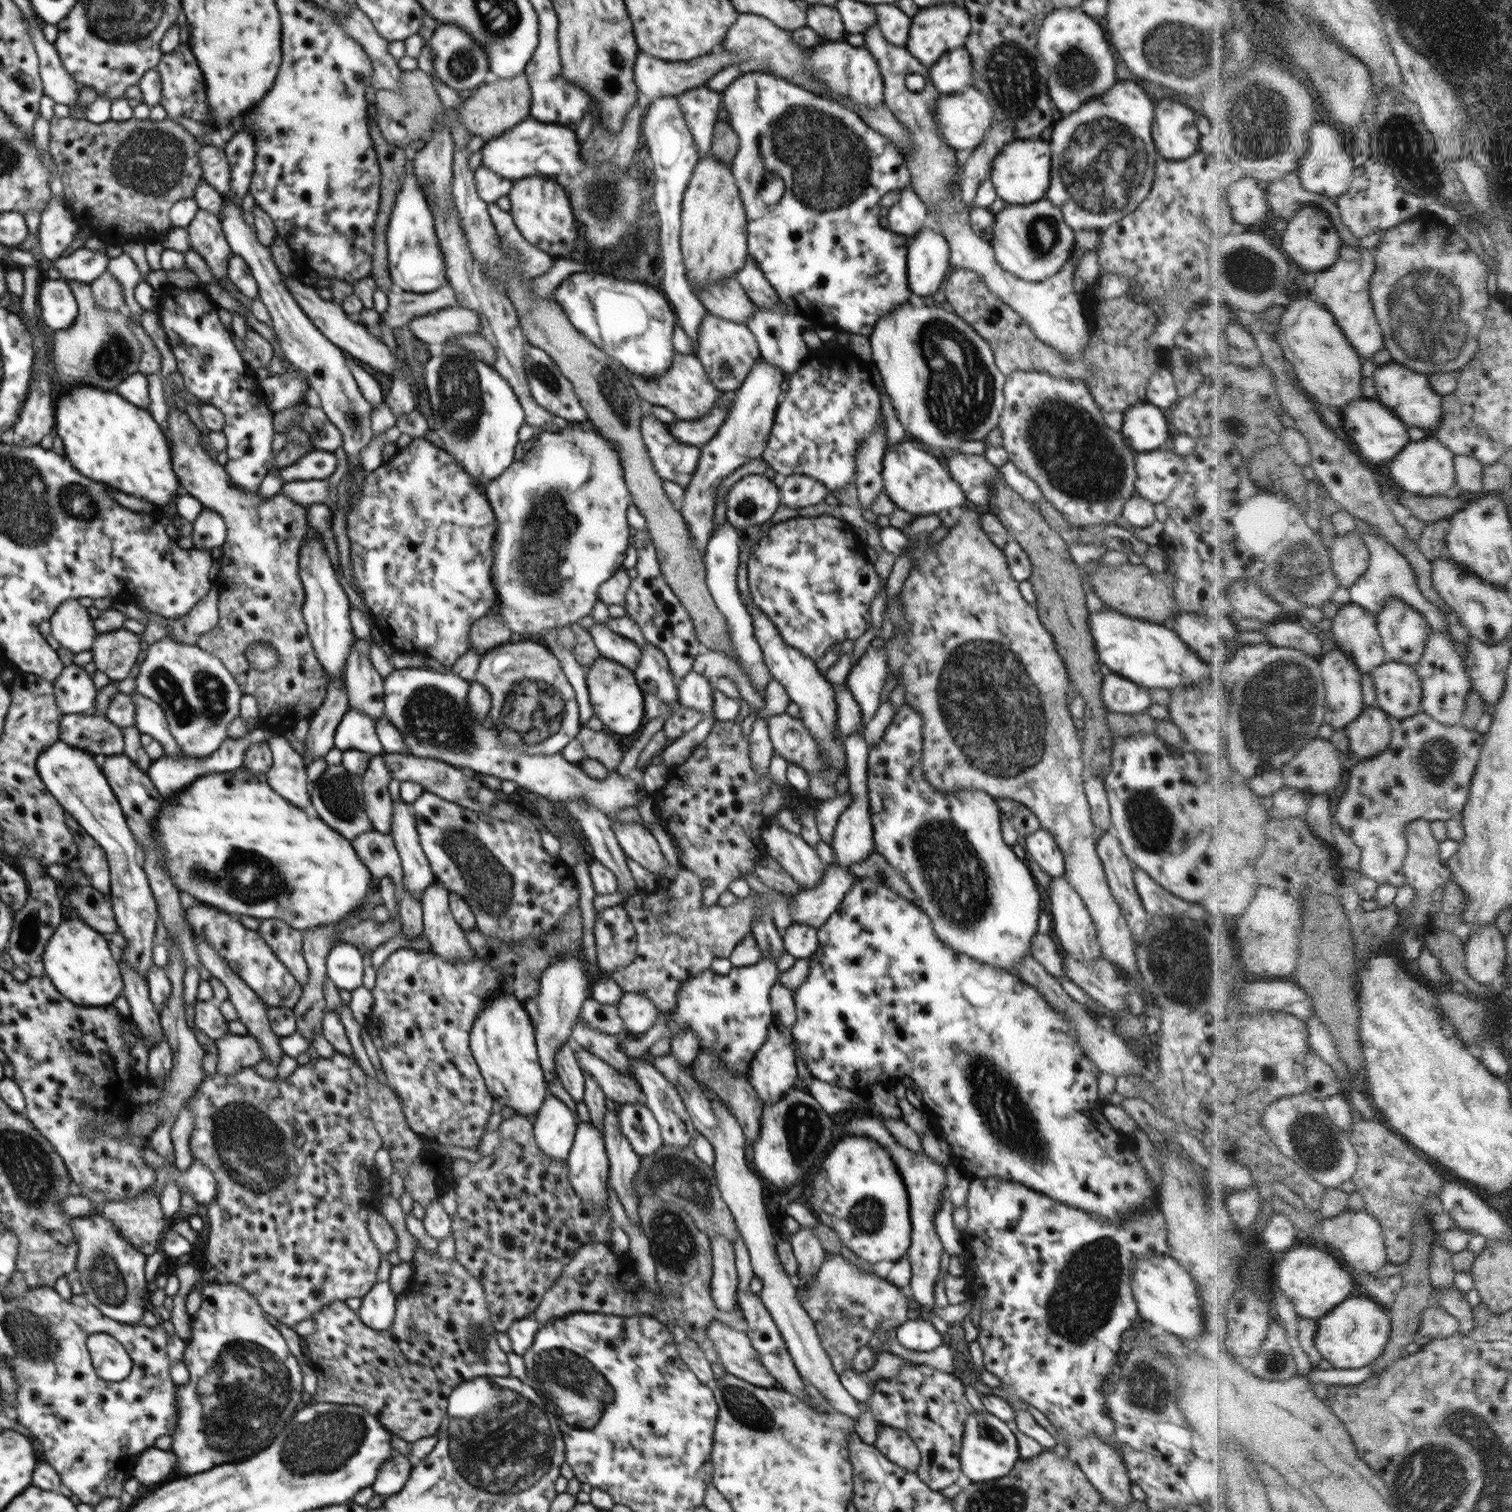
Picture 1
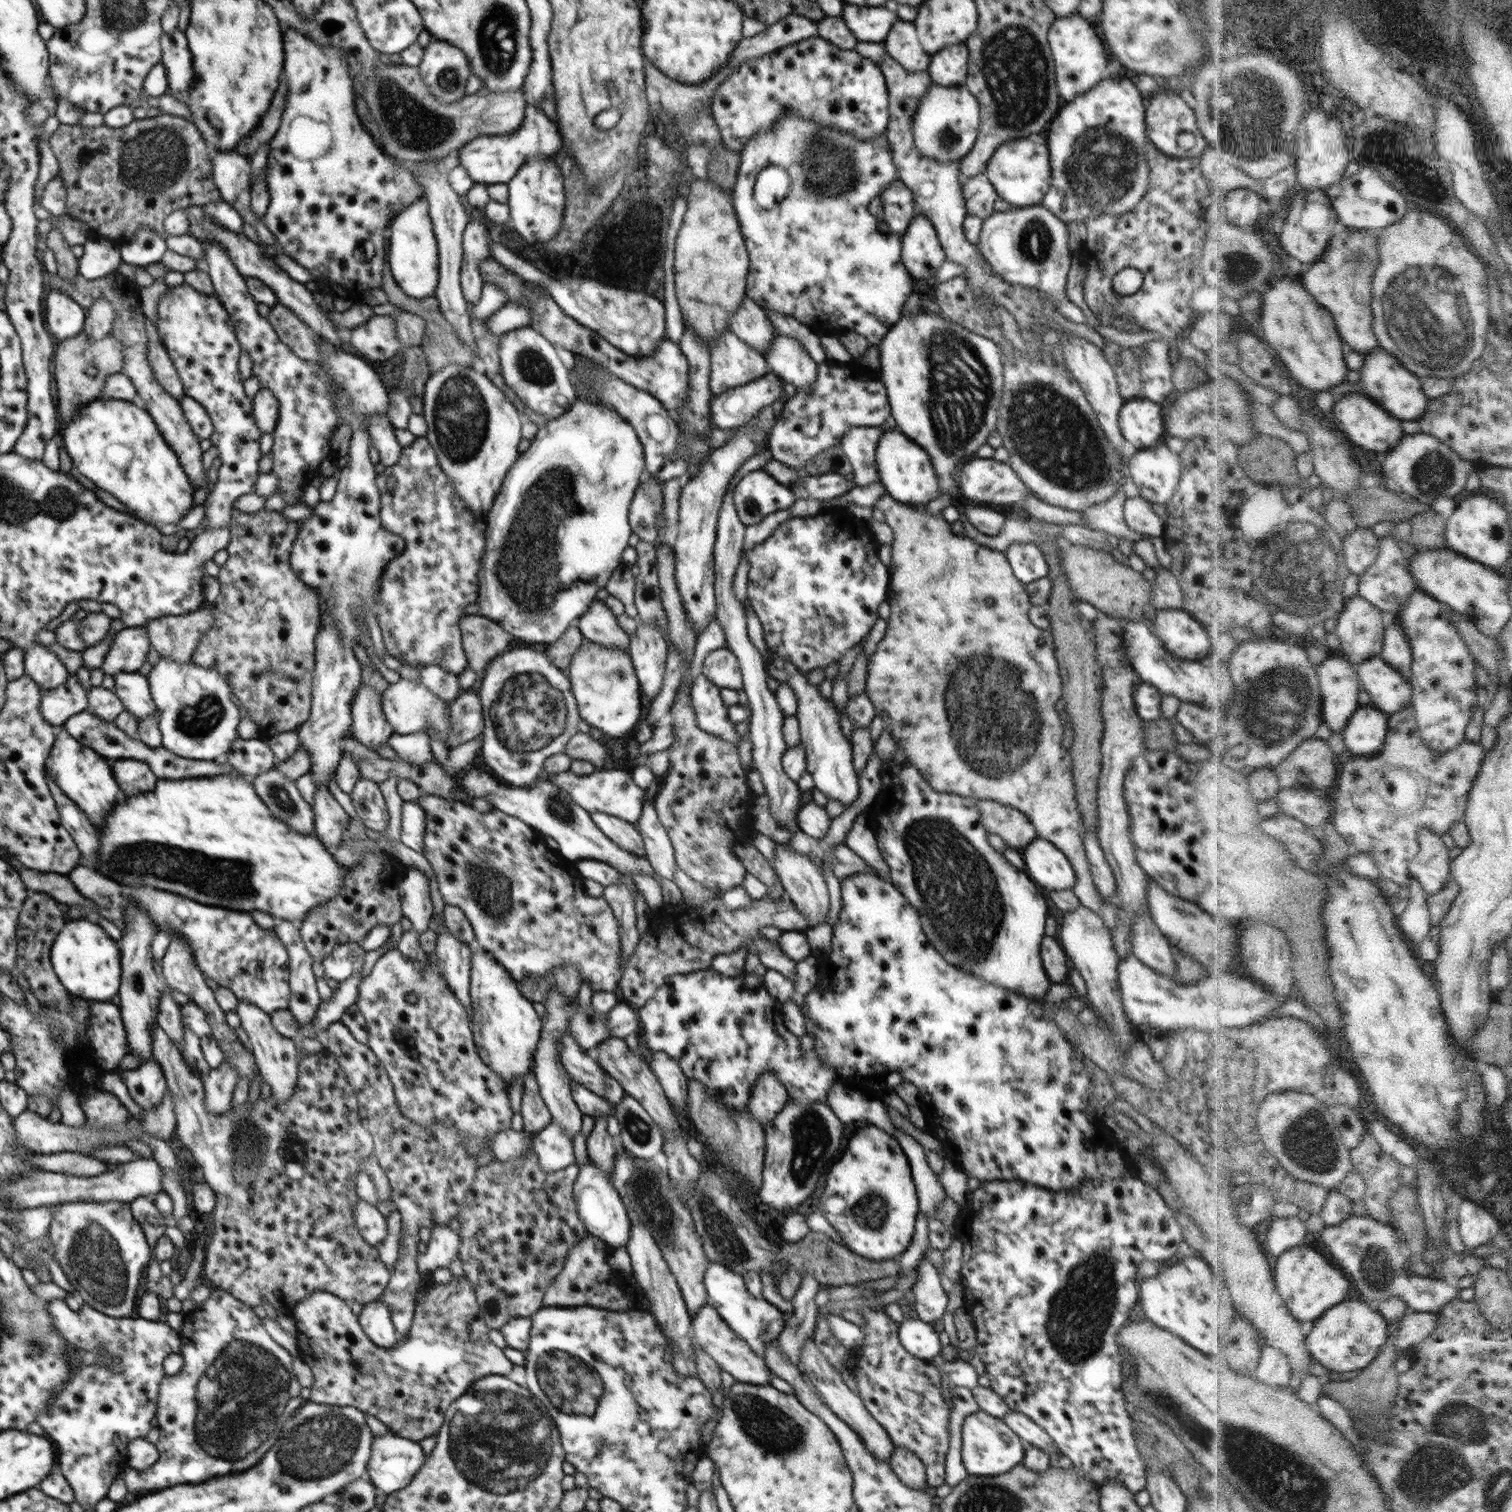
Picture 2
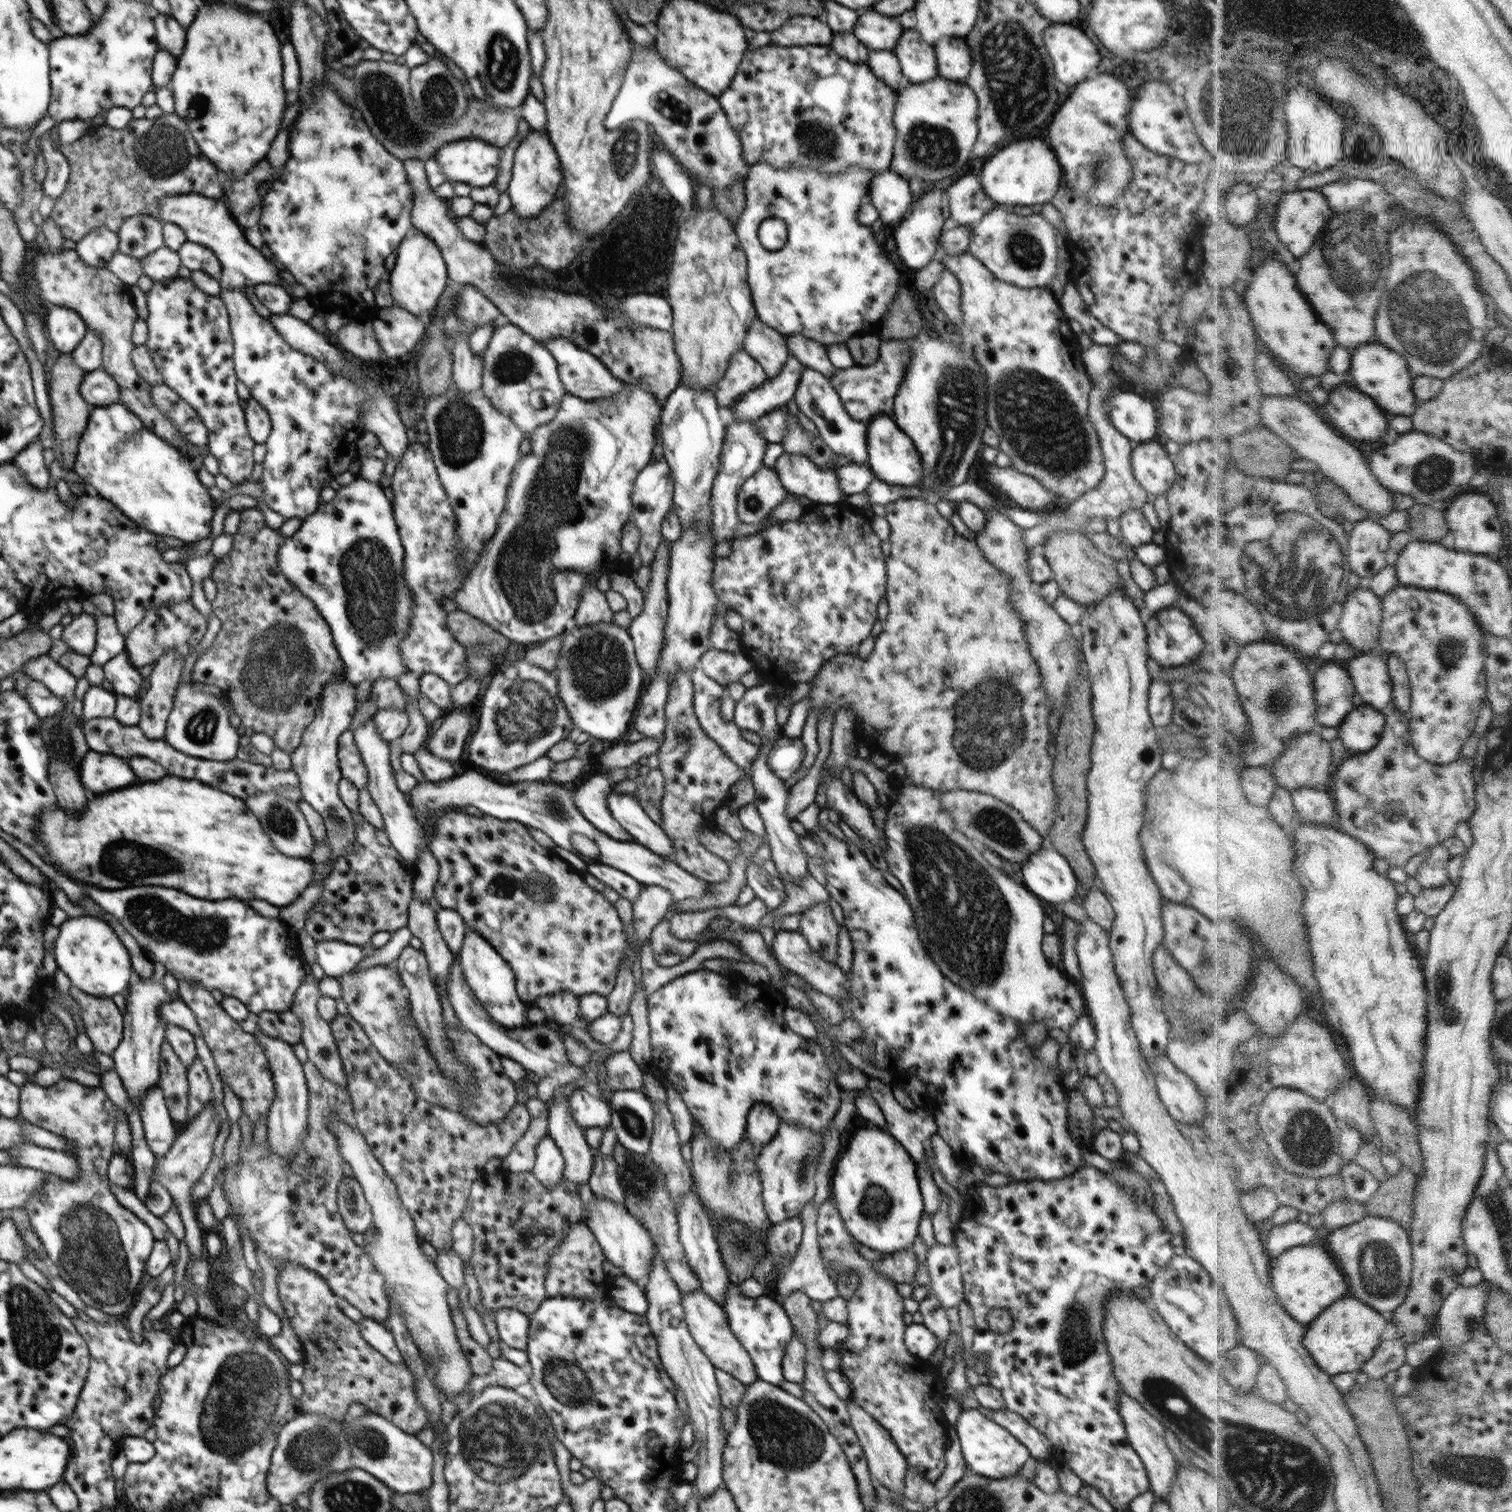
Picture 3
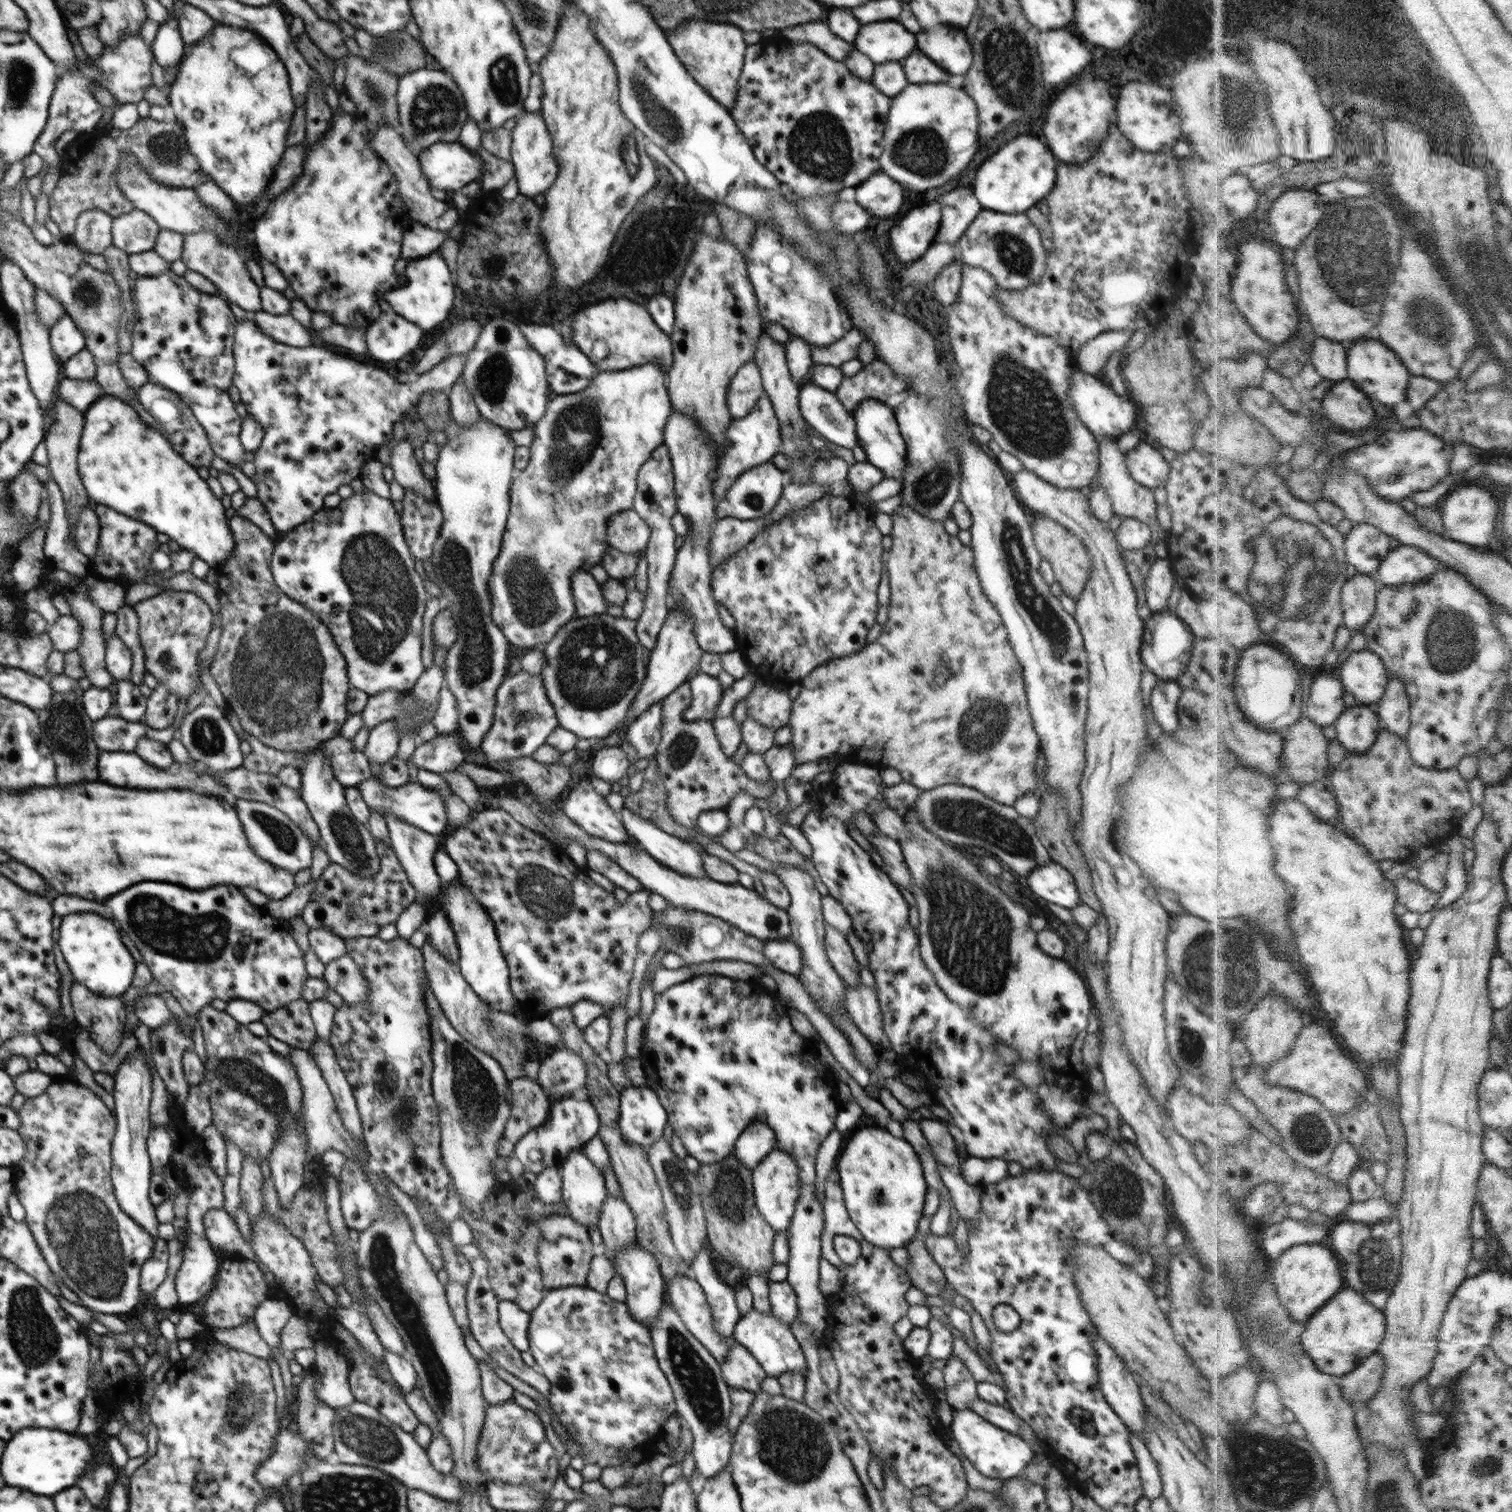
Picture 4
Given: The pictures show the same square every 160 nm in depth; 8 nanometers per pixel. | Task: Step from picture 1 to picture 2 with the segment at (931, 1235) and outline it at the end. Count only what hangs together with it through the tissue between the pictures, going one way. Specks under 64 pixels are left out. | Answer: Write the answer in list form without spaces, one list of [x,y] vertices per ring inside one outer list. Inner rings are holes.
[[[924,1252],[924,1256],[918,1264],[918,1279],[916,1279],[916,1283],[910,1287],[915,1296],[914,1308],[916,1313],[918,1313],[918,1319],[932,1325],[936,1325],[937,1322],[940,1322],[942,1315],[944,1315],[947,1310],[948,1292],[944,1291],[944,1288],[941,1286],[939,1271],[928,1261],[926,1252]]]

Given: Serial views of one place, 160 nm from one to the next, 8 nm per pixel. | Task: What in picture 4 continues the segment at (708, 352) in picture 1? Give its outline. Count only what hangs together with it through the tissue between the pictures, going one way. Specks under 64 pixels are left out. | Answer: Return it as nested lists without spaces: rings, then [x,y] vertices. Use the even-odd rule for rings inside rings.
[[[754,361],[744,364],[734,375],[727,392],[727,405],[733,419],[746,416],[758,399],[766,394],[761,381],[761,372]]]

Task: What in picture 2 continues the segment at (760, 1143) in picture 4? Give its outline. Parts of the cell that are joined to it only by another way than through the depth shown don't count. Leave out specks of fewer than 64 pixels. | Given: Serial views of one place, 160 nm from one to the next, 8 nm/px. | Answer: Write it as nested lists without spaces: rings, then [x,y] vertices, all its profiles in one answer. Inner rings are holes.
[[[765,1072],[753,1086],[747,1108],[751,1115],[764,1125],[774,1120],[788,1102],[788,1093],[784,1085],[773,1072]]]

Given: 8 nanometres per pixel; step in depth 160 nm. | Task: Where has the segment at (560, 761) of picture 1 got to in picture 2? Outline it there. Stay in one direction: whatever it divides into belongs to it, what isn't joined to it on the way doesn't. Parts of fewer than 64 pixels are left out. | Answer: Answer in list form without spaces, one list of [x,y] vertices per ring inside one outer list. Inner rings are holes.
[[[401,678],[400,681],[390,684],[381,696],[382,710],[386,720],[391,724],[393,732],[396,734],[412,734],[424,731],[432,726],[436,731],[436,738],[440,738],[447,746],[448,737],[451,735],[449,727],[449,706],[451,701],[442,701],[429,691],[422,681],[410,681]],[[603,768],[590,775],[576,775],[568,770],[556,775],[543,776],[546,782],[556,786],[558,790],[566,792],[569,798],[586,812],[602,812],[602,814],[616,816],[636,825],[642,815],[645,802],[645,790],[638,787],[630,773]]]

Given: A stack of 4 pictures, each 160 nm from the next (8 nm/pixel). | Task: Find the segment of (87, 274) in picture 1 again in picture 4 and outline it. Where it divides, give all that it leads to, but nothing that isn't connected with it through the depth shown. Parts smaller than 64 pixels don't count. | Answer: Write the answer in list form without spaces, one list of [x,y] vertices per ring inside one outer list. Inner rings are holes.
[[[87,210],[81,212],[76,219],[75,231],[71,241],[82,252],[102,255],[108,246],[113,244],[113,218],[103,210]]]

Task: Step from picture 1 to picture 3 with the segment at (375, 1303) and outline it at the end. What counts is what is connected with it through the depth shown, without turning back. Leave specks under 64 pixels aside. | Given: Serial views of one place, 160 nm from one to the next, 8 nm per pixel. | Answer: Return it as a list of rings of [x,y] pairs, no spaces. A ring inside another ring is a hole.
[[[364,1317],[358,1324],[364,1340],[367,1340],[389,1362],[399,1364],[404,1361],[395,1343],[394,1335],[382,1323]]]

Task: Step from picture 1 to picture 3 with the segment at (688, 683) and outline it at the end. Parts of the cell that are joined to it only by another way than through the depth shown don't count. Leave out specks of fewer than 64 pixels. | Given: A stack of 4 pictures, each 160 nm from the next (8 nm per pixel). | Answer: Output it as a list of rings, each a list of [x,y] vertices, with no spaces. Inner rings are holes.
[[[700,666],[689,672],[689,675],[694,685],[693,707],[703,731],[724,749],[724,752],[730,757],[732,762],[740,766],[746,774],[750,774],[752,771],[752,763],[756,761],[761,751],[761,746],[746,741],[746,739],[740,735],[741,728],[738,728],[736,723],[726,722],[722,718],[721,704],[726,687],[712,680],[709,676],[706,676],[706,673],[700,670]]]

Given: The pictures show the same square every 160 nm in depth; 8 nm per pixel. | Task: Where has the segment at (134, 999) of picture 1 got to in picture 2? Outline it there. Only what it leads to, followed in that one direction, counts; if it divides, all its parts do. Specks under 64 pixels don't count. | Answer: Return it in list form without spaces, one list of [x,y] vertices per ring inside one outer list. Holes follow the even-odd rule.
[[[155,1022],[152,1029],[152,1049],[153,1058],[162,1067],[164,1076],[167,1082],[167,1090],[171,1094],[173,1100],[173,1109],[176,1117],[175,1136],[182,1142],[184,1148],[190,1150],[196,1167],[202,1170],[204,1180],[208,1186],[215,1192],[217,1201],[212,1214],[214,1215],[214,1235],[209,1240],[205,1250],[203,1273],[206,1279],[212,1281],[217,1287],[235,1296],[238,1300],[246,1305],[263,1306],[263,1300],[266,1300],[276,1312],[283,1314],[291,1314],[294,1306],[304,1300],[304,1297],[309,1297],[312,1292],[322,1290],[322,1292],[330,1292],[334,1296],[339,1296],[341,1300],[348,1304],[357,1302],[360,1305],[368,1305],[378,1301],[381,1298],[384,1289],[387,1288],[390,1280],[391,1272],[381,1262],[378,1250],[374,1245],[370,1245],[364,1241],[358,1227],[355,1225],[353,1217],[353,1206],[360,1199],[356,1195],[355,1177],[361,1172],[361,1162],[367,1159],[367,1156],[374,1154],[374,1145],[372,1135],[364,1128],[361,1123],[361,1118],[358,1112],[359,1102],[357,1101],[353,1086],[347,1081],[347,1076],[344,1070],[339,1065],[339,1062],[329,1053],[320,1051],[311,1056],[303,1058],[299,1061],[299,1079],[295,1086],[293,1095],[285,1102],[277,1102],[273,1096],[268,1099],[256,1101],[252,1105],[252,1109],[248,1111],[248,1101],[238,1105],[236,1111],[232,1107],[223,1114],[215,1114],[208,1112],[205,1105],[205,1092],[203,1087],[203,1078],[192,1072],[187,1064],[183,1061],[180,1048],[176,1046],[168,1035]]]

